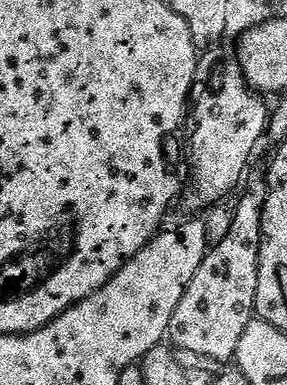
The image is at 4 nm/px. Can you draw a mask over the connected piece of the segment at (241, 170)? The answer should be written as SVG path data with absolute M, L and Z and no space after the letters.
M231 57L221 71L219 93L202 87L191 90L190 104L196 125L195 174L191 177L191 190L187 193L189 208L206 211L219 202L226 202L231 197L230 193L234 194L244 184L251 156L267 132L269 105L267 109L263 101L266 100L248 86L243 68L235 57Z

